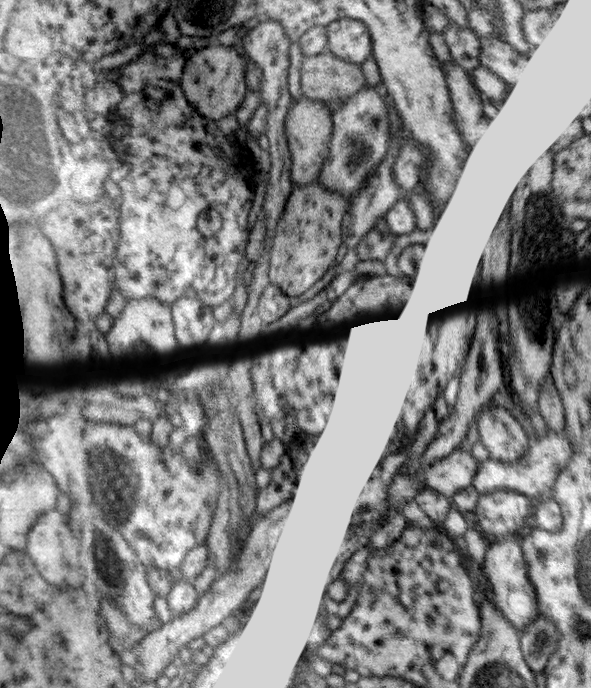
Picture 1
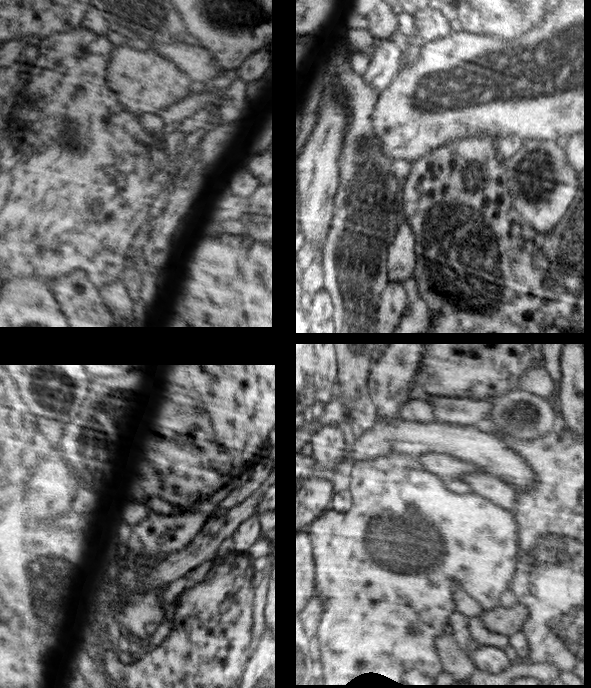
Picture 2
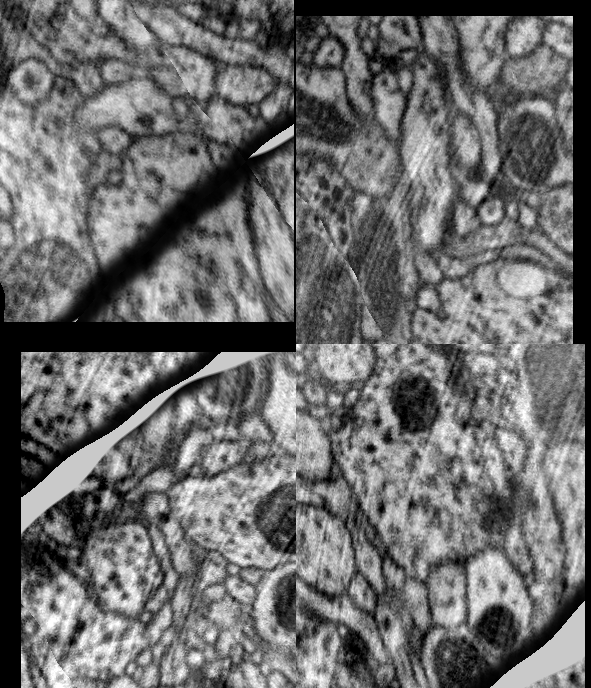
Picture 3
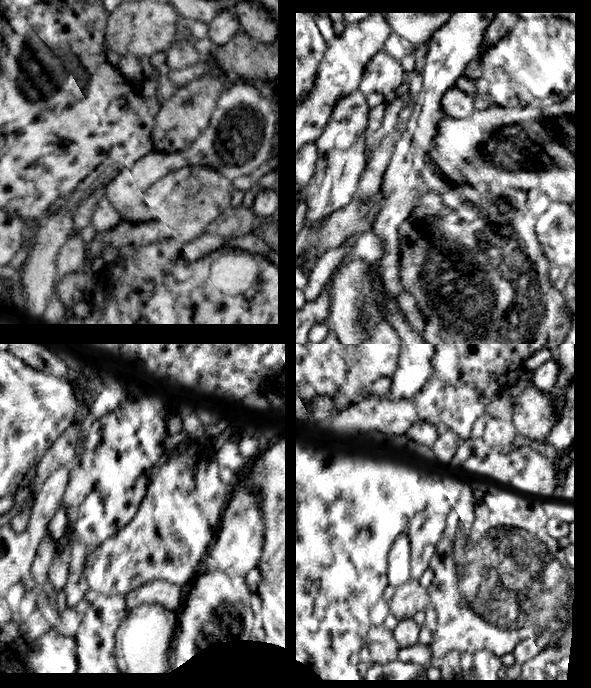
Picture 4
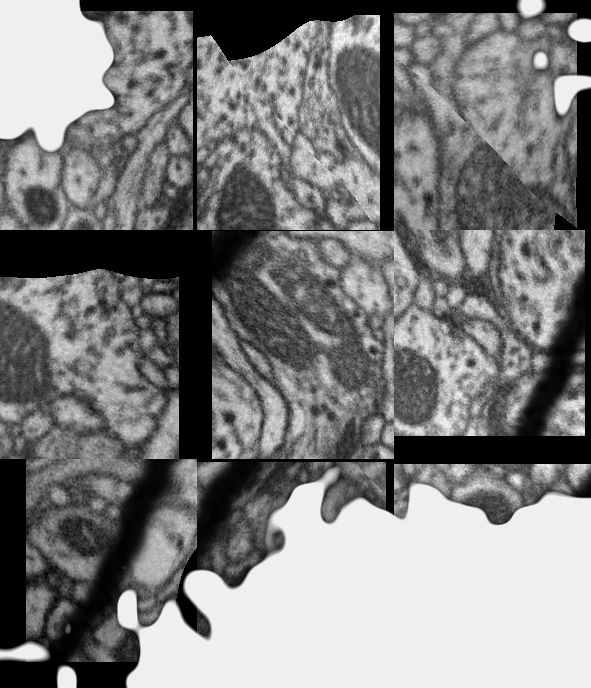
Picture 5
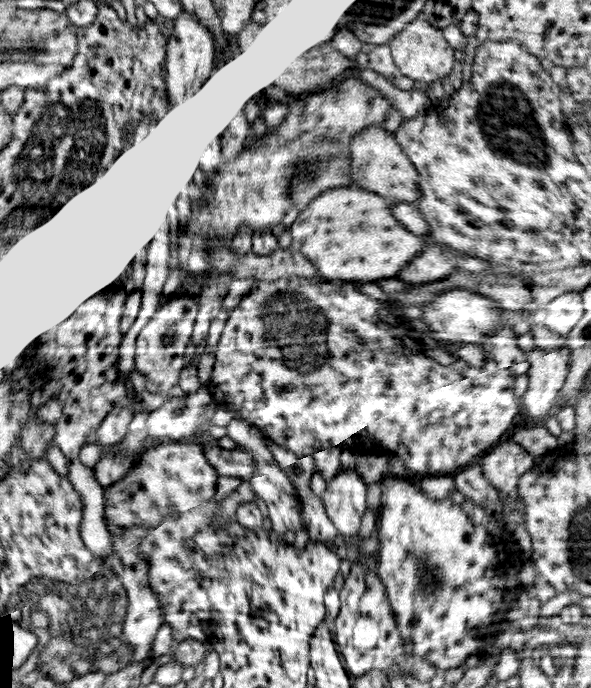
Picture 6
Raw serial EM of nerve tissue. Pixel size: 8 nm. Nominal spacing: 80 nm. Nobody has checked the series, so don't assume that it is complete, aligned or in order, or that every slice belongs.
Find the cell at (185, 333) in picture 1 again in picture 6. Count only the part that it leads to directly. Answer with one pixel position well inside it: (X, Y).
(563, 314)

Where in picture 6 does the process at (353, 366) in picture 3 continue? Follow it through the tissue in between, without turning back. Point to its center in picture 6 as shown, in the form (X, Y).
(423, 51)

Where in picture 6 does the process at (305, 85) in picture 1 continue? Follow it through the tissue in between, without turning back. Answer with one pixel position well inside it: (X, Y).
(298, 70)

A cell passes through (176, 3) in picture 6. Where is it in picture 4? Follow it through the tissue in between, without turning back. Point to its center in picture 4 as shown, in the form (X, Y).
(383, 73)

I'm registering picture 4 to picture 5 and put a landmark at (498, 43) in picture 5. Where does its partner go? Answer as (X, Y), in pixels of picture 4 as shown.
(480, 456)

